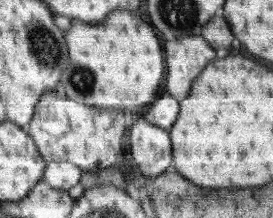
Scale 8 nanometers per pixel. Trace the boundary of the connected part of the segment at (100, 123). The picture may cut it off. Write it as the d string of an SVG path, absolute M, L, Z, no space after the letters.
M56 91L42 96L36 106L28 133L35 140L45 161L72 162L80 166L83 172L92 173L115 167L122 154L128 127L124 110L110 112L104 108L84 106L74 100L60 98L60 94Z

